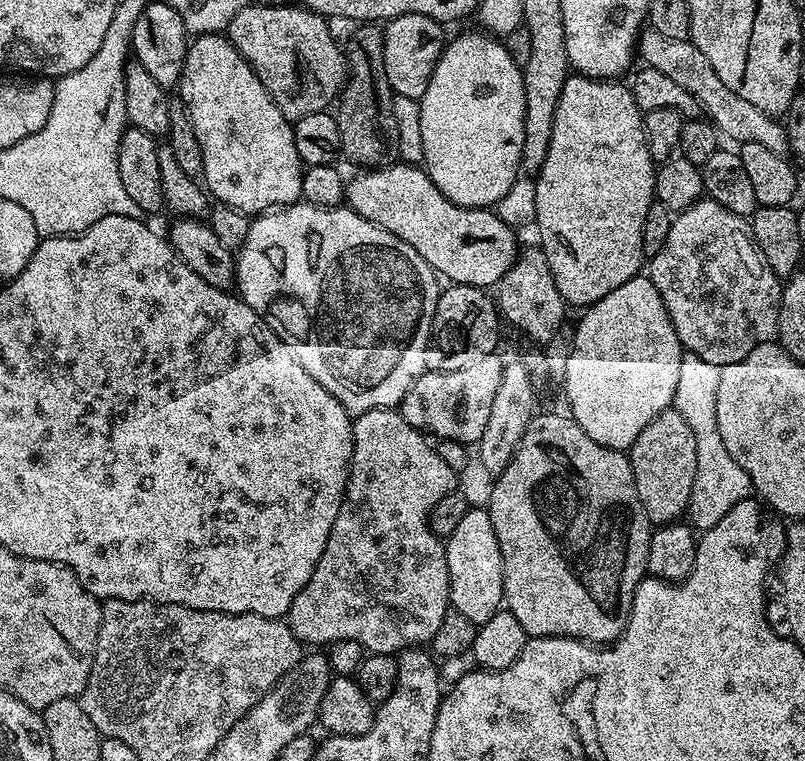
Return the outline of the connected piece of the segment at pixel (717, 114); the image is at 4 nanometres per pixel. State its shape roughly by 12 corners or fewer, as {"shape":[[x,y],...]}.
{"shape":[[648,26],[638,56],[737,145],[788,152],[783,123],[738,98],[691,39]]}

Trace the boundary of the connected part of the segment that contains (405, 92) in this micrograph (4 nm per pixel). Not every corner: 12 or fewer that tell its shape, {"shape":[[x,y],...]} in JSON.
{"shape":[[402,14],[384,30],[384,78],[420,100],[446,43],[426,14]]}

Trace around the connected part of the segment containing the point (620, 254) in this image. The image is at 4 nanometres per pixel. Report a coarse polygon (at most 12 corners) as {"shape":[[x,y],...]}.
{"shape":[[569,75],[535,231],[565,305],[641,275],[656,169],[631,87]]}

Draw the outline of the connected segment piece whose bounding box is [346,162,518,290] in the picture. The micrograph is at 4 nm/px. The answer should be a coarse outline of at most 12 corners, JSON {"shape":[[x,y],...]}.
{"shape":[[423,167],[360,170],[347,207],[452,284],[488,290],[518,255],[495,211]]}

